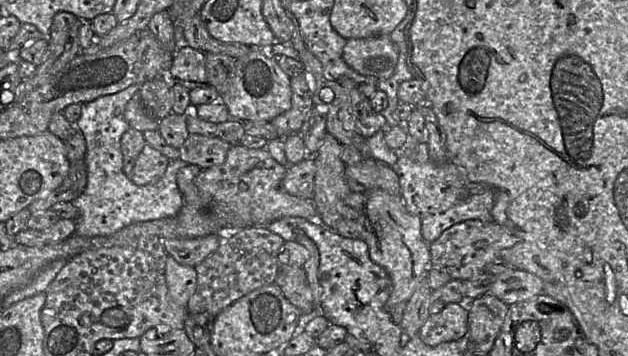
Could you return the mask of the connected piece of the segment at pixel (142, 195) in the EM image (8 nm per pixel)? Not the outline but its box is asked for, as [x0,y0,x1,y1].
[71,84,187,236]

